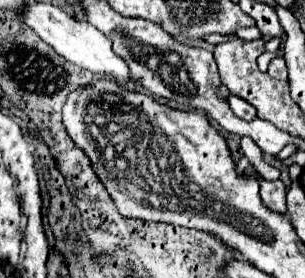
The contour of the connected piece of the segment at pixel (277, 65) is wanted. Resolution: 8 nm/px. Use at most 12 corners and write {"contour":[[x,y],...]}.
{"contour":[[282,56],[270,62],[268,72],[276,80],[286,80],[284,58]]}

